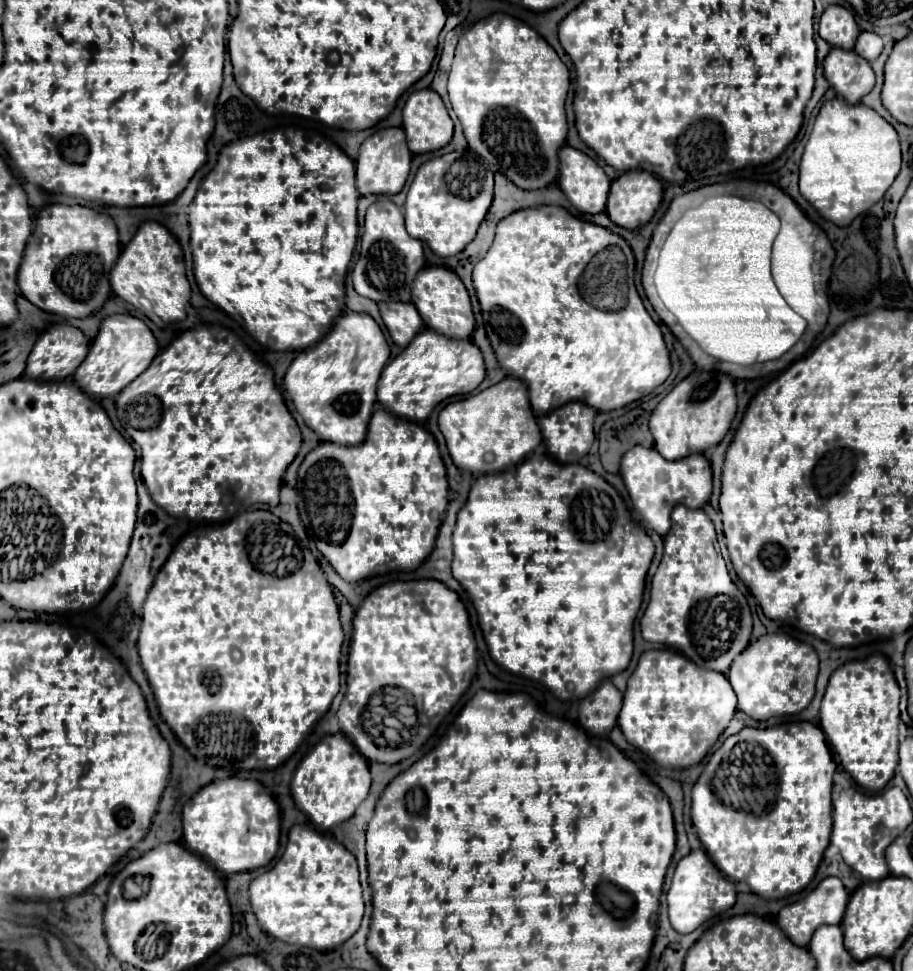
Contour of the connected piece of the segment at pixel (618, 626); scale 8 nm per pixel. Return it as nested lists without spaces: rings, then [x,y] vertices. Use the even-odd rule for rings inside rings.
[[[530,456],[530,458],[526,458],[518,468],[516,468],[516,472],[514,474],[510,474],[510,472],[504,472],[504,474],[488,474],[488,476],[480,476],[474,484],[472,484],[472,488],[470,488],[470,496],[468,496],[468,500],[466,500],[466,504],[464,504],[464,508],[460,510],[460,516],[458,516],[458,522],[456,522],[456,532],[454,532],[454,536],[452,536],[452,540],[454,540],[454,562],[452,562],[452,574],[454,574],[454,578],[462,584],[462,588],[468,592],[468,596],[470,596],[470,600],[472,600],[472,604],[474,604],[474,608],[476,608],[476,612],[478,612],[478,622],[480,622],[480,628],[482,628],[482,634],[484,634],[484,638],[486,638],[486,644],[488,644],[488,648],[490,648],[490,656],[500,664],[500,666],[504,666],[506,670],[510,670],[510,672],[514,672],[514,674],[522,674],[522,676],[526,676],[526,678],[532,678],[532,680],[538,680],[538,682],[544,682],[552,692],[554,692],[554,696],[556,698],[560,698],[560,700],[570,700],[570,698],[582,698],[582,696],[586,696],[588,692],[592,692],[592,690],[596,690],[596,686],[598,686],[598,682],[600,682],[600,678],[606,678],[606,676],[612,676],[612,674],[618,674],[618,672],[622,672],[622,670],[626,670],[626,666],[628,666],[628,662],[630,662],[630,658],[633,655],[633,626],[634,626],[634,618],[636,618],[636,614],[638,614],[638,610],[640,610],[640,604],[642,604],[642,592],[644,592],[644,580],[646,580],[646,572],[648,572],[648,566],[650,566],[650,562],[652,562],[652,558],[654,558],[654,542],[652,542],[652,538],[646,534],[646,530],[640,526],[640,524],[636,524],[634,520],[632,520],[632,516],[630,516],[630,512],[628,512],[628,508],[626,508],[626,504],[624,504],[624,500],[618,496],[618,492],[604,480],[604,478],[600,478],[598,474],[594,474],[588,468],[585,468],[579,464],[562,464],[560,462],[556,462],[556,460],[552,460],[552,458],[548,458],[548,456]],[[572,503],[572,524],[574,524],[574,528],[576,528],[576,532],[580,532],[580,536],[586,536],[586,534],[594,534],[596,536],[596,542],[584,542],[574,530],[572,530],[572,524],[570,524],[570,507]]]

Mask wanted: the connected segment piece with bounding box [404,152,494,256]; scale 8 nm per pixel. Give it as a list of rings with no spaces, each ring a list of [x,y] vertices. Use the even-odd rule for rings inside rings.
[[[450,152],[450,154],[424,162],[418,168],[418,172],[410,184],[408,196],[406,196],[404,214],[406,214],[408,234],[412,238],[426,242],[432,248],[432,252],[438,256],[454,256],[454,254],[462,252],[466,248],[466,244],[474,240],[478,226],[484,220],[493,201],[494,190],[492,190],[490,178],[486,178],[484,188],[472,200],[460,200],[458,196],[452,196],[448,192],[448,184],[444,182],[444,176],[450,170],[450,166],[454,164],[454,160],[462,158],[464,154],[468,154],[468,152]]]

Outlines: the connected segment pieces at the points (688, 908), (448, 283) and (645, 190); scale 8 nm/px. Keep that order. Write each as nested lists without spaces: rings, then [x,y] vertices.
[[[692,850],[688,856],[684,856],[676,870],[674,870],[674,878],[672,878],[672,886],[668,890],[668,916],[670,916],[670,924],[674,926],[676,932],[680,934],[690,934],[694,932],[700,924],[704,924],[706,920],[710,920],[712,916],[728,910],[736,900],[736,892],[734,892],[734,882],[730,882],[706,856],[706,852],[700,850]]]
[[[442,266],[422,268],[416,274],[416,280],[412,286],[412,302],[418,308],[428,328],[448,338],[470,338],[474,330],[474,314],[470,306],[470,296],[462,280],[450,268],[442,268]]]
[[[628,170],[612,182],[606,214],[622,228],[644,226],[662,202],[662,182],[648,170]]]

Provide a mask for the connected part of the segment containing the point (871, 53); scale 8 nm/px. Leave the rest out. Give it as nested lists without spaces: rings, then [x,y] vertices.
[[[862,32],[858,36],[858,40],[856,40],[856,46],[854,46],[854,50],[860,56],[864,56],[868,62],[876,60],[880,56],[882,48],[884,48],[884,42],[882,42],[882,38],[876,32]]]

